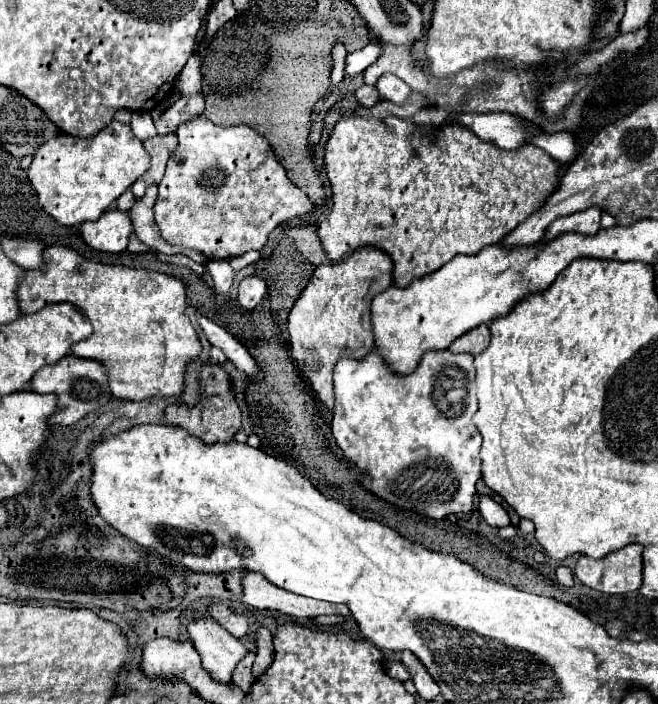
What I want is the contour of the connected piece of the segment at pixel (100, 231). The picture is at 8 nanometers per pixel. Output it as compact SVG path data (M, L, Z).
M105 211L97 221L83 223L81 235L87 245L105 253L123 253L133 233L133 223L127 211Z

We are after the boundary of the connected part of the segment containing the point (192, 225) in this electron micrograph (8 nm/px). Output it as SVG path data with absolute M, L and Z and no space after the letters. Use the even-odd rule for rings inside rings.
M195 115L191 117L189 121L181 123L179 125L179 131L177 131L177 137L179 137L179 143L167 163L167 169L165 169L165 175L163 175L163 181L159 183L159 195L157 195L157 201L155 201L155 223L159 225L159 231L161 231L161 237L169 243L169 245L181 245L181 247L187 247L187 249L195 249L199 253L203 253L209 261L227 261L227 259L233 259L237 255L243 255L251 249L263 249L263 245L267 243L267 237L269 233L281 223L281 221L287 221L287 219L293 219L293 217L301 217L305 213L309 213L313 209L313 203L309 201L307 193L297 187L289 177L287 177L287 171L285 167L277 161L275 157L275 151L271 149L269 141L259 135L255 129L247 127L247 125L239 125L239 127L221 127L221 125L215 125L213 121L209 121L207 117L203 115Z

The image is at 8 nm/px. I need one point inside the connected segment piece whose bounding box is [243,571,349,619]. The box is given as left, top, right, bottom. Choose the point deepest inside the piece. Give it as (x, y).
(257, 591)

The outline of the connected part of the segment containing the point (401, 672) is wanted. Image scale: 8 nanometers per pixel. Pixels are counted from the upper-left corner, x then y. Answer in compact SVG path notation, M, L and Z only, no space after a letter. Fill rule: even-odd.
M387 659L385 671L387 671L387 675L391 675L391 677L395 677L395 679L401 679L401 681L407 681L407 679L409 679L409 671L401 665L401 661Z

